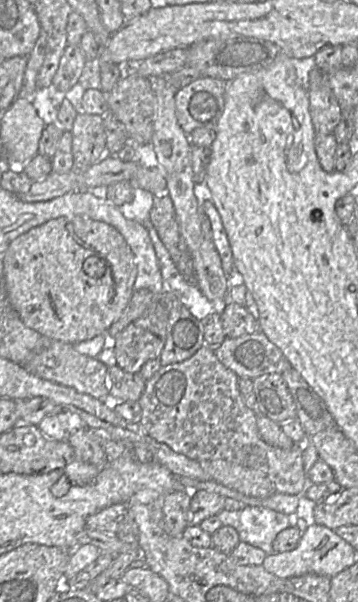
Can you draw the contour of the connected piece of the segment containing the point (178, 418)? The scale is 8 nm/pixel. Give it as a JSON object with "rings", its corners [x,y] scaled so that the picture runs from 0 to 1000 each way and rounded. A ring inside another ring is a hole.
{"rings":[[[567,573],[528,596],[450,608],[413,631],[385,668],[397,678],[391,704],[433,731],[466,738],[480,748],[531,762],[606,764],[729,782],[760,799],[777,819],[830,822],[863,802],[849,784],[844,748],[846,736],[827,736],[807,746],[757,741],[732,731],[718,711],[718,686],[696,679],[665,645],[668,626],[628,610],[601,590],[589,575]]]}

